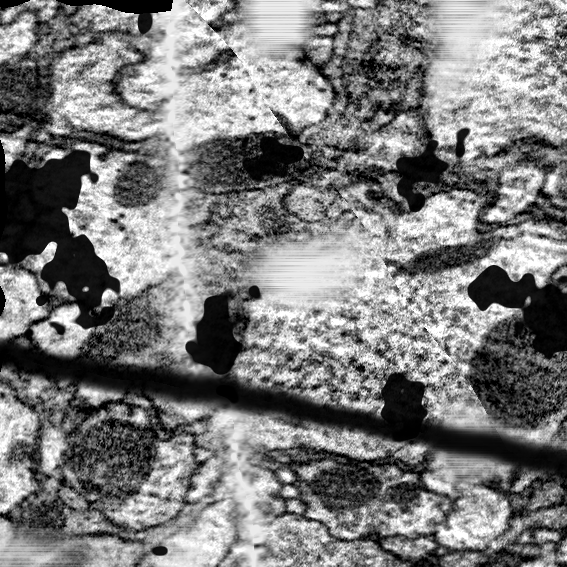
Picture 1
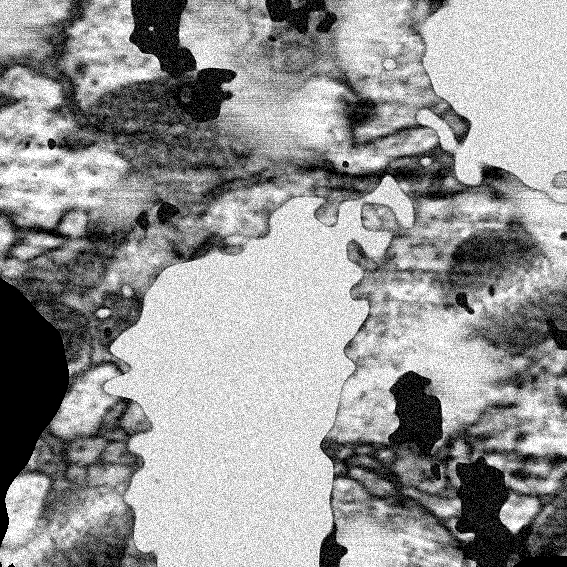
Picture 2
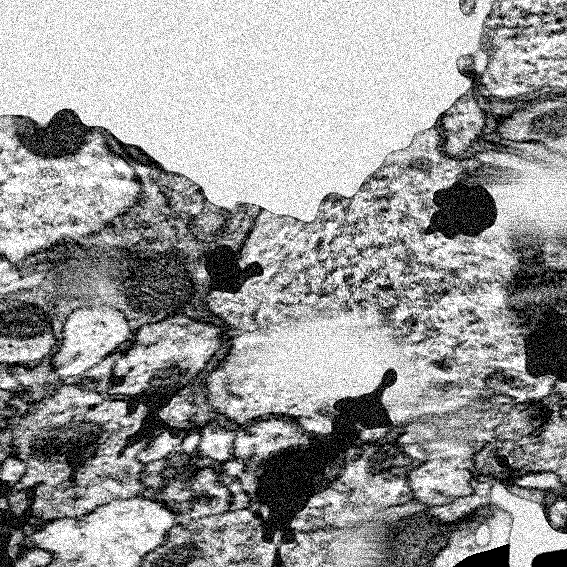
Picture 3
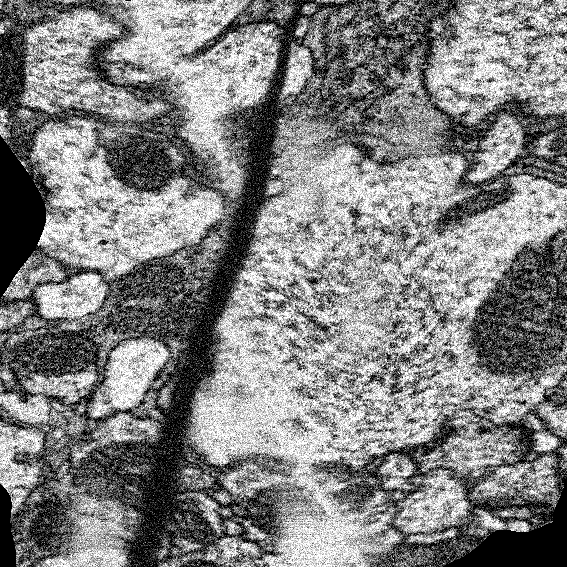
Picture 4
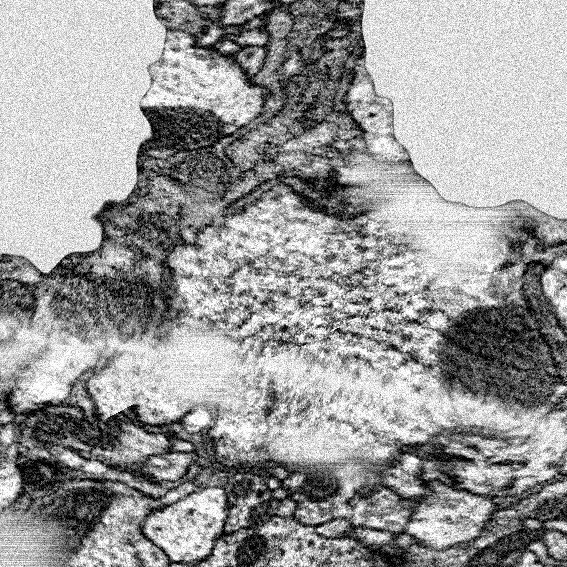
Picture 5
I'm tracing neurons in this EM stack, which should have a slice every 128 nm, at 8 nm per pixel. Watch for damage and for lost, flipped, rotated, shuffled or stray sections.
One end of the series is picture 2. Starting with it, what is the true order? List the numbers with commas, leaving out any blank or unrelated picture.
2, 5, 1, 4, 3

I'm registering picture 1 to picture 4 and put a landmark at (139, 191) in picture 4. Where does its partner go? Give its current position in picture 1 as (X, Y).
(137, 209)

